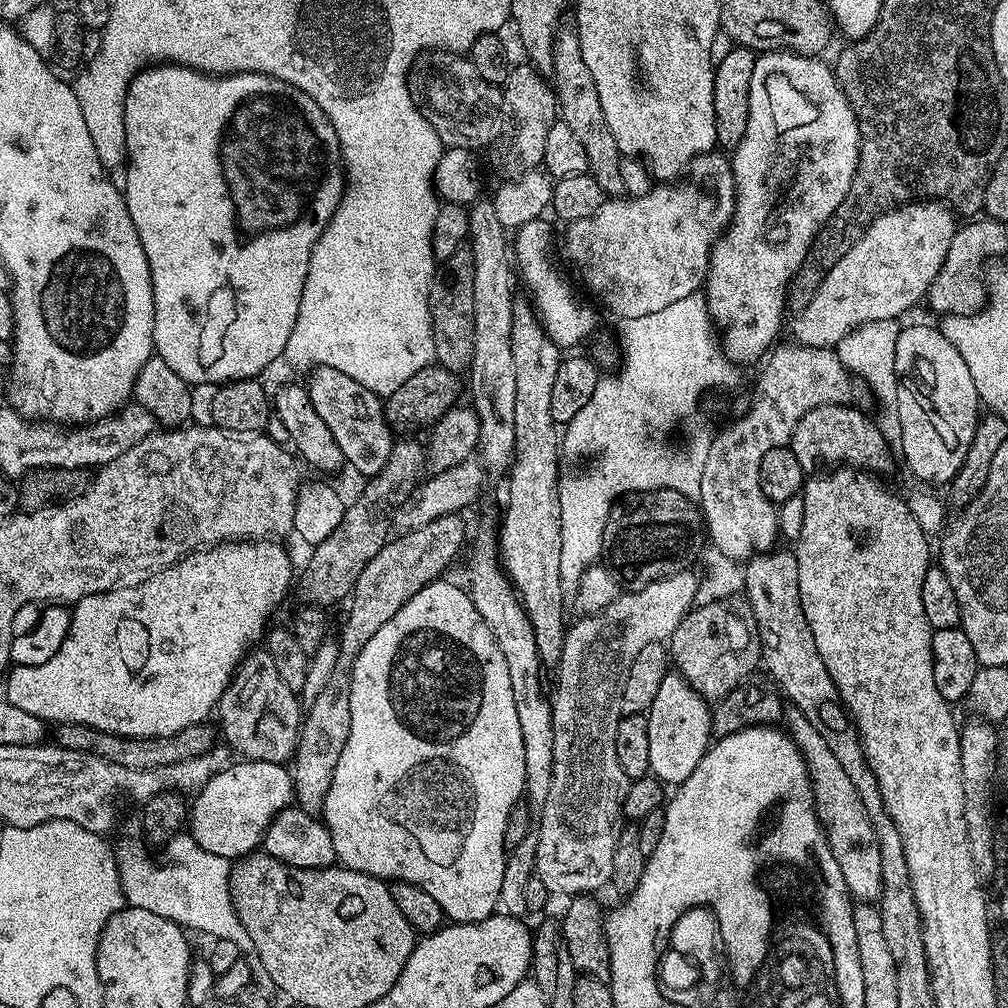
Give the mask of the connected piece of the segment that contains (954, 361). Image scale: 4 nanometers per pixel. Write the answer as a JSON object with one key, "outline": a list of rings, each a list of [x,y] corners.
{"outline":[[[928,324],[901,327],[894,366],[897,375],[894,411],[900,419],[900,448],[904,451],[904,460],[918,479],[925,480],[928,484],[947,485],[954,474],[958,474],[966,458],[966,450],[970,450],[976,423],[982,415],[980,395],[978,390],[974,390],[974,378],[970,378],[970,370],[966,362],[962,362],[962,354],[957,348],[940,333],[939,327],[932,325],[931,328]]]}

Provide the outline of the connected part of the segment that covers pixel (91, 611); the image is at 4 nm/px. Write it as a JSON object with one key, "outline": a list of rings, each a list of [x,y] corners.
{"outline":[[[269,538],[267,540],[237,540],[208,546],[185,556],[182,560],[177,560],[169,568],[155,572],[153,576],[138,582],[135,586],[90,594],[86,598],[75,601],[71,609],[70,630],[66,634],[66,642],[62,642],[61,648],[58,649],[58,654],[54,654],[50,662],[42,662],[42,666],[13,667],[6,676],[8,679],[6,699],[19,709],[34,714],[45,722],[56,720],[57,725],[85,724],[99,732],[128,736],[132,740],[153,740],[159,736],[173,736],[190,726],[205,723],[209,719],[208,715],[211,712],[213,715],[214,709],[219,705],[222,694],[228,689],[228,684],[232,681],[246,653],[253,646],[259,645],[256,644],[259,640],[261,643],[265,639],[266,629],[270,624],[268,619],[275,614],[276,607],[283,602],[288,587],[291,584],[293,587],[292,560],[288,557],[287,550],[280,544],[283,543]]]}

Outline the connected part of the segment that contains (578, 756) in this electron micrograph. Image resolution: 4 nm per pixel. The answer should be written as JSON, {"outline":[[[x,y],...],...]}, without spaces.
{"outline":[[[685,570],[664,580],[621,591],[610,606],[601,612],[581,615],[581,620],[565,631],[560,663],[554,668],[556,693],[550,696],[554,726],[554,778],[544,807],[539,809],[538,831],[535,833],[538,846],[534,876],[541,880],[550,894],[561,892],[564,898],[575,898],[581,894],[596,894],[600,887],[609,883],[616,843],[622,829],[624,799],[630,783],[616,753],[618,722],[622,715],[622,686],[626,686],[626,674],[630,674],[630,666],[634,658],[638,658],[642,646],[671,641],[682,618],[692,611],[696,604],[696,592],[700,589],[700,580],[694,573]]]}

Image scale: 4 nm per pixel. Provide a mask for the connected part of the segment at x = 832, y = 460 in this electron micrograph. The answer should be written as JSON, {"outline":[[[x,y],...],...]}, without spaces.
{"outline":[[[823,404],[802,414],[798,426],[792,431],[790,447],[805,474],[815,473],[821,467],[820,463],[840,466],[847,462],[852,466],[863,466],[873,474],[881,474],[892,464],[887,442],[852,404]]]}

